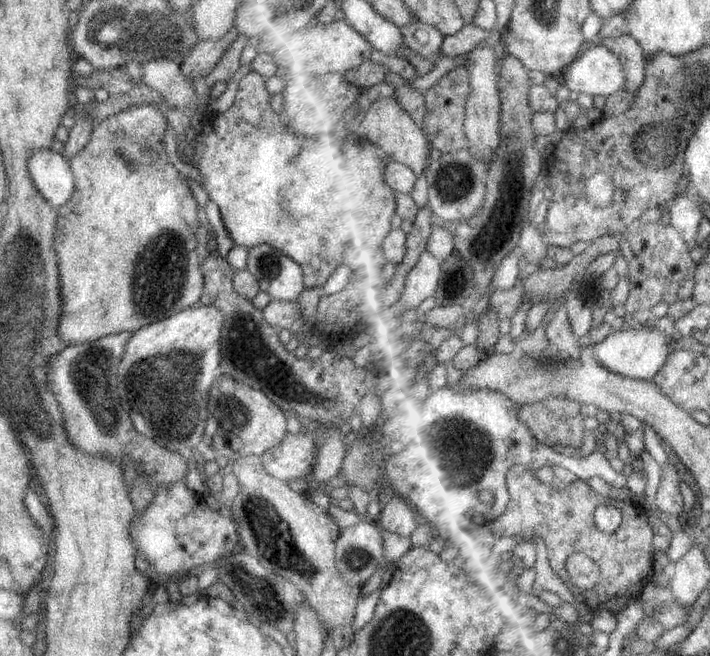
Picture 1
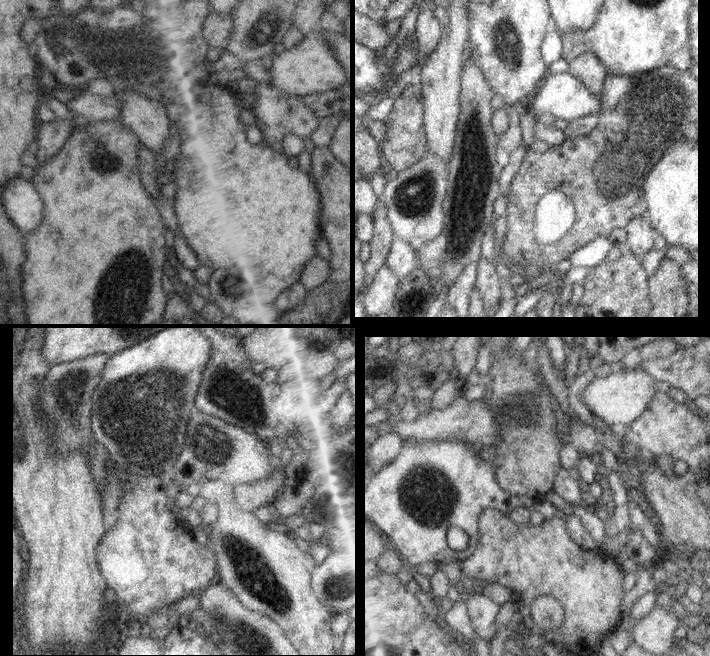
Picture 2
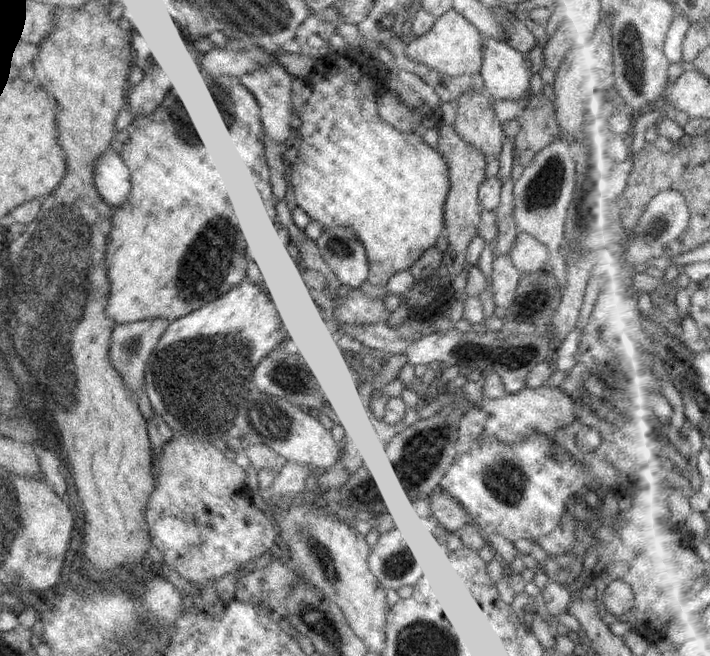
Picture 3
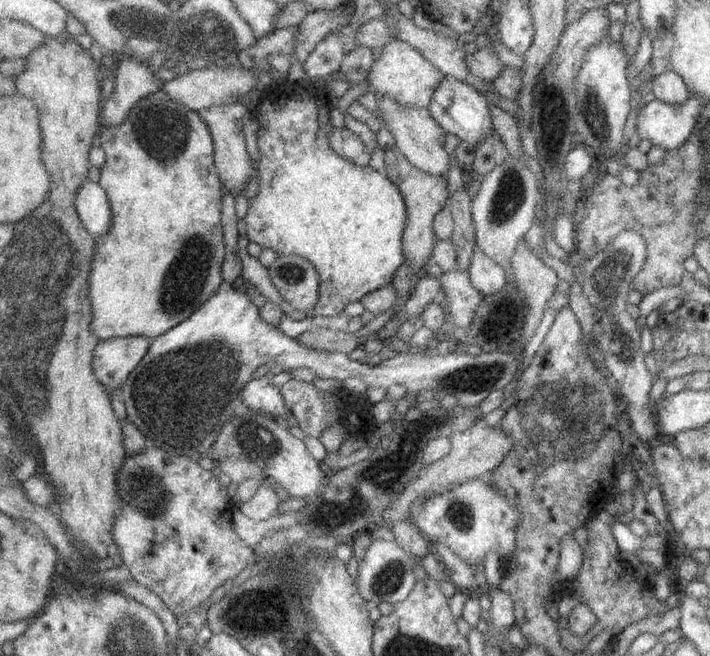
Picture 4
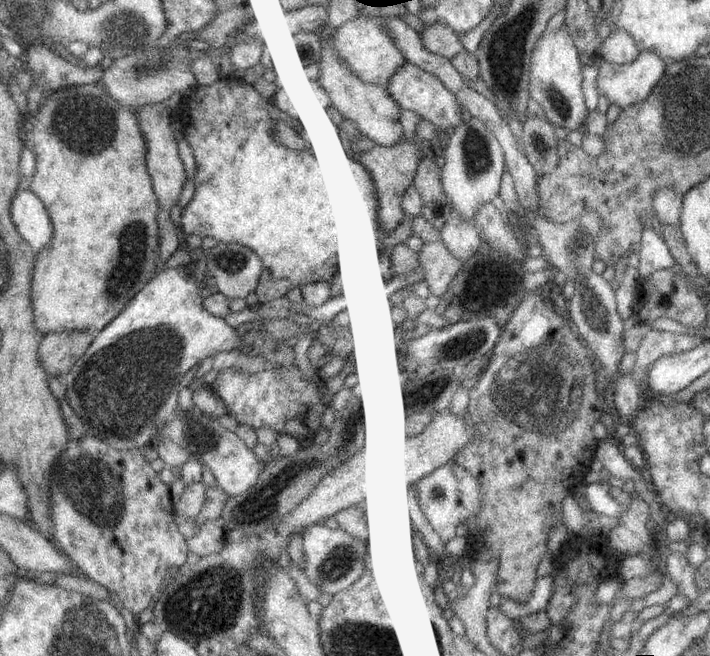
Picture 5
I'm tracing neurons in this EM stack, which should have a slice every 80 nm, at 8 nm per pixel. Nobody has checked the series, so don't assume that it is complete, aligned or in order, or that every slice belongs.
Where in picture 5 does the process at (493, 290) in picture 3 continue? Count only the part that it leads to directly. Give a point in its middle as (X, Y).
(439, 266)

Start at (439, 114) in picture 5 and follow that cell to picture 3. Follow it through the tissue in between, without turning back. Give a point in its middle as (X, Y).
(505, 75)

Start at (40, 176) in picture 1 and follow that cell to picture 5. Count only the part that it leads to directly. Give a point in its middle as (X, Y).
(31, 217)

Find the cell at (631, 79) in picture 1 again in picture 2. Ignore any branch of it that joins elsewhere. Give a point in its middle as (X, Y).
(593, 75)

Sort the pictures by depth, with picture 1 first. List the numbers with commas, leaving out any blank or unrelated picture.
1, 2, 3, 4, 5

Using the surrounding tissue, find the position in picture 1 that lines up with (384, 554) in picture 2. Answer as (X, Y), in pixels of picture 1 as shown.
(421, 524)

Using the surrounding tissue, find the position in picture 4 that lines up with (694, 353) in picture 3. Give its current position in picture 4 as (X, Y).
(644, 395)

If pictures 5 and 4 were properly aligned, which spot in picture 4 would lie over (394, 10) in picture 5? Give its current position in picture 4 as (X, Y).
(447, 32)

